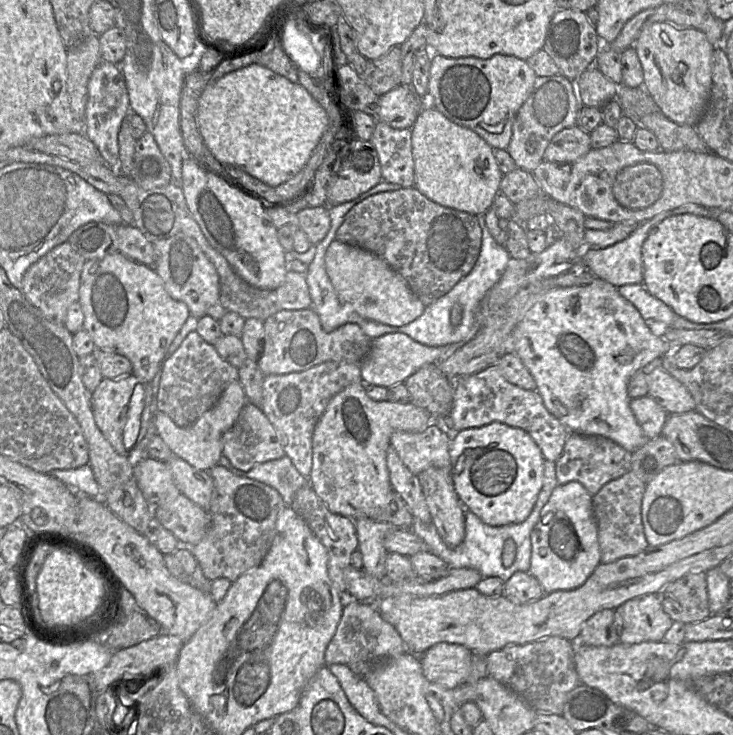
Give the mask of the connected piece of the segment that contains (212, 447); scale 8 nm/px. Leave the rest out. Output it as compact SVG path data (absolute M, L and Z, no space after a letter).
M237 380L225 388L217 402L209 410L187 427L178 427L165 413L156 411L153 415L155 433L174 455L196 469L209 471L218 464L222 456L222 435L234 425L245 404L245 392Z

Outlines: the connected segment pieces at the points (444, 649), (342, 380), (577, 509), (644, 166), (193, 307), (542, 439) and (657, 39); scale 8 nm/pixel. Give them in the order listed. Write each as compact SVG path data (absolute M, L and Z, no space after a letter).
M437 643L420 655L425 678L445 689L467 683L473 652L459 644Z
M327 361L301 372L264 376L260 409L275 428L285 454L303 477L308 479L310 476L313 432L328 403L348 386L361 382L360 364L335 361Z
M577 481L557 485L531 533L531 545L529 572L539 581L545 594L582 586L601 563L593 495Z
M639 163L619 171L612 185L617 202L628 209L638 209L652 203L662 193L662 175L650 163Z
M182 233L152 244L156 251L156 263L153 267L168 294L173 299L184 302L195 318L205 316L209 307L219 303L219 276L212 262L193 238Z
M497 363L478 373L455 379L450 418L453 420L456 431L479 428L493 422L521 428L537 443L544 459L553 462L561 456L571 433L548 411L537 390L525 390L508 382Z
M656 22L643 28L633 43L643 70L643 85L668 119L695 126L706 111L712 88L715 47L694 28Z

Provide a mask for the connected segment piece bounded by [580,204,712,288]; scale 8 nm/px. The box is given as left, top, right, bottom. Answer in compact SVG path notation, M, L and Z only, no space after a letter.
M685 204L673 210L659 213L638 225L628 237L620 242L605 248L585 247L584 250L580 252L580 261L595 277L611 283L616 288L626 284L641 284L643 282L642 245L645 239L654 226L665 218L678 214L694 214L711 217L712 210L697 204Z

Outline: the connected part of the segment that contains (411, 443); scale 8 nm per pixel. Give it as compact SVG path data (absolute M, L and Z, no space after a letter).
M435 425L420 433L396 431L390 440L401 461L416 476L429 468L450 473L450 443L446 432Z

